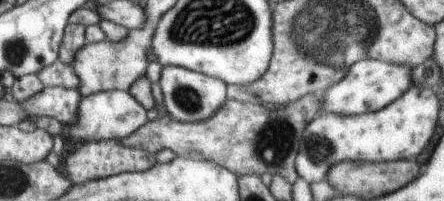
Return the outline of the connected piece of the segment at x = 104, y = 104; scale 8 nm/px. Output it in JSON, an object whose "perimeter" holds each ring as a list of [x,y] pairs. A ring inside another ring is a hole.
{"perimeter":[[[106,90],[105,92],[96,92],[86,98],[82,97],[78,106],[78,120],[76,124],[62,126],[62,132],[66,134],[66,150],[72,150],[86,142],[99,142],[102,140],[121,140],[130,136],[144,126],[148,121],[147,111],[129,92],[124,90]]]}

